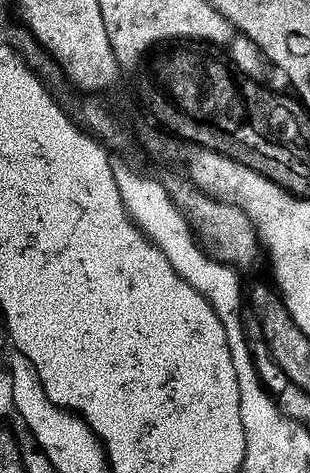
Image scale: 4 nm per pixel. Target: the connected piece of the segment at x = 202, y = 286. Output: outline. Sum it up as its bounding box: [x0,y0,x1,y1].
[108,153,252,369]

